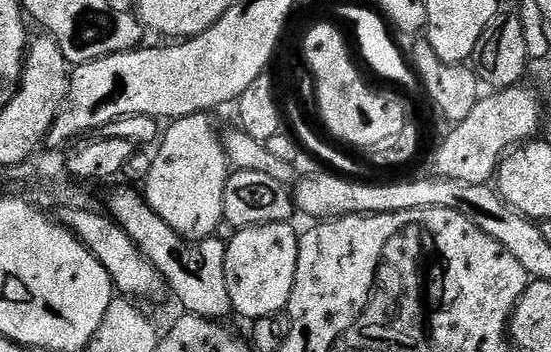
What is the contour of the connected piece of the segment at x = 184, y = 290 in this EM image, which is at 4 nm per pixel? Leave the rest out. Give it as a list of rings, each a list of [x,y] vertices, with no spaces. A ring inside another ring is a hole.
[[[121,185],[110,195],[110,208],[108,214],[132,237],[132,241],[156,265],[160,277],[164,277],[171,296],[182,302],[183,312],[199,315],[205,319],[226,321],[231,318],[232,308],[228,297],[228,277],[224,277],[226,264],[226,243],[218,237],[191,241],[180,237],[164,217],[155,213],[145,198],[138,195],[133,186]],[[229,317],[229,318],[228,318]]]

